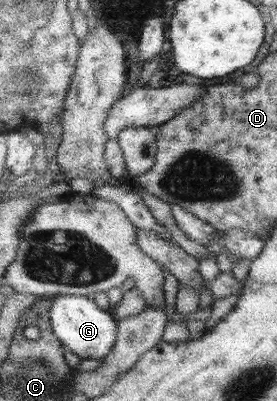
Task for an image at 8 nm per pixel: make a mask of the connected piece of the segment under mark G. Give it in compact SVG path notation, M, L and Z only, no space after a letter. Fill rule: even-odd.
M58 294L52 300L50 316L57 338L80 359L103 360L114 349L119 322L112 312L103 310L91 297Z

